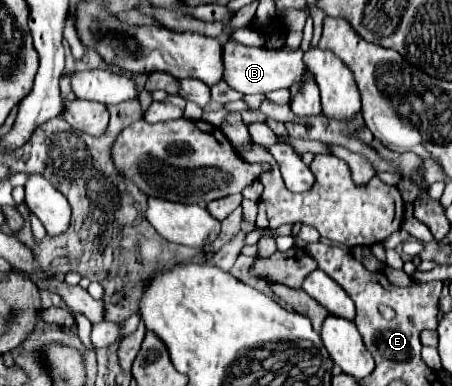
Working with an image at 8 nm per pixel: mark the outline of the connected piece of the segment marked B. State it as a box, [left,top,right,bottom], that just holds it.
[222,40,310,94]

